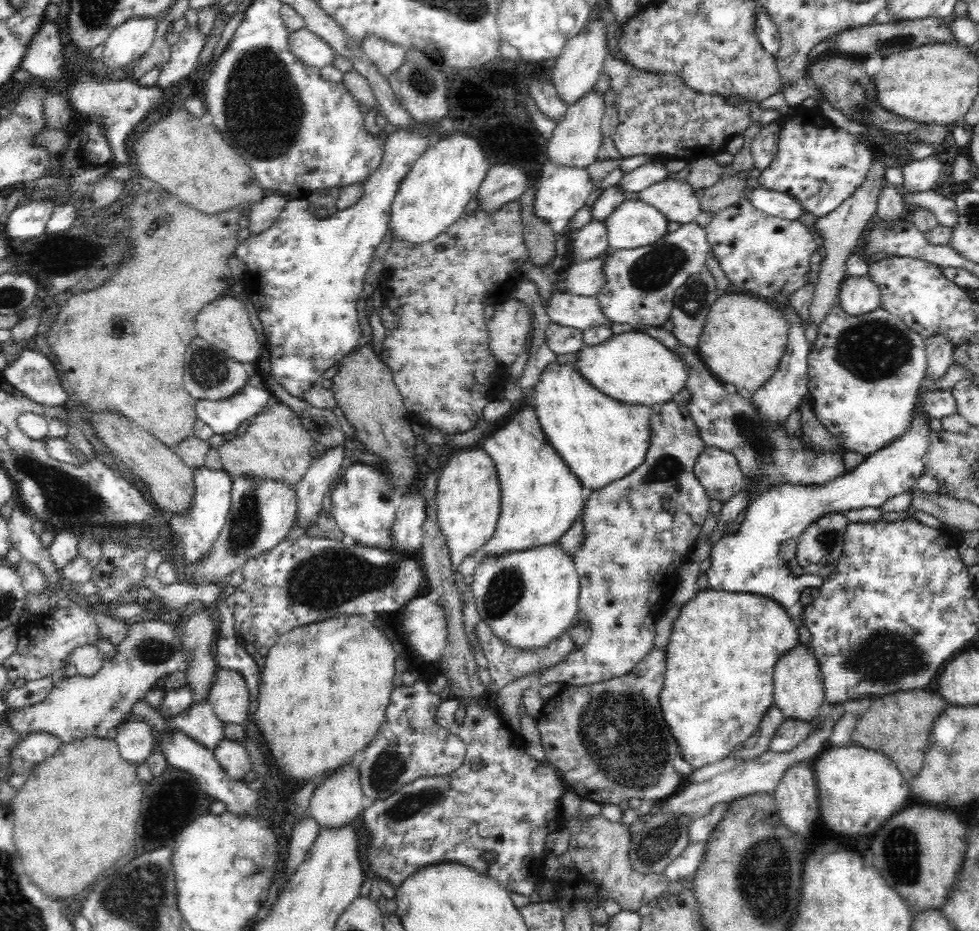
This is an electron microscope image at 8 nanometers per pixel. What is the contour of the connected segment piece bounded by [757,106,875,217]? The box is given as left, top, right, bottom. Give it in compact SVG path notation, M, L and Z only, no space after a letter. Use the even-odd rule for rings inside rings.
M801 106L784 117L778 131L778 150L774 160L760 174L763 188L796 199L805 212L823 217L836 210L858 190L874 162L870 148L846 129L836 127L822 113ZM822 188L828 192L822 194Z

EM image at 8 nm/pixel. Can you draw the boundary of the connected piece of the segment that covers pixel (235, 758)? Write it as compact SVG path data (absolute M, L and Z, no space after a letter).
M224 738L214 750L216 760L231 780L242 781L250 770L250 759L240 742Z

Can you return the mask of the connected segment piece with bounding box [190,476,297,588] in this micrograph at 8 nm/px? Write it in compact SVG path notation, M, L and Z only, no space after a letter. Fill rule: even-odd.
M254 476L232 477L231 506L228 517L212 550L194 564L190 586L212 584L224 588L229 584L234 570L242 568L251 559L267 554L292 533L297 509L295 489L287 483Z

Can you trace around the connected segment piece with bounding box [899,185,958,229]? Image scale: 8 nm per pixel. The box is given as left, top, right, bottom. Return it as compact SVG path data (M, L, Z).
M901 185L899 192L901 192L902 200L908 208L925 208L929 210L937 218L940 225L952 229L954 222L958 222L955 200L933 192L932 189L914 195L914 193L906 192L904 186Z

